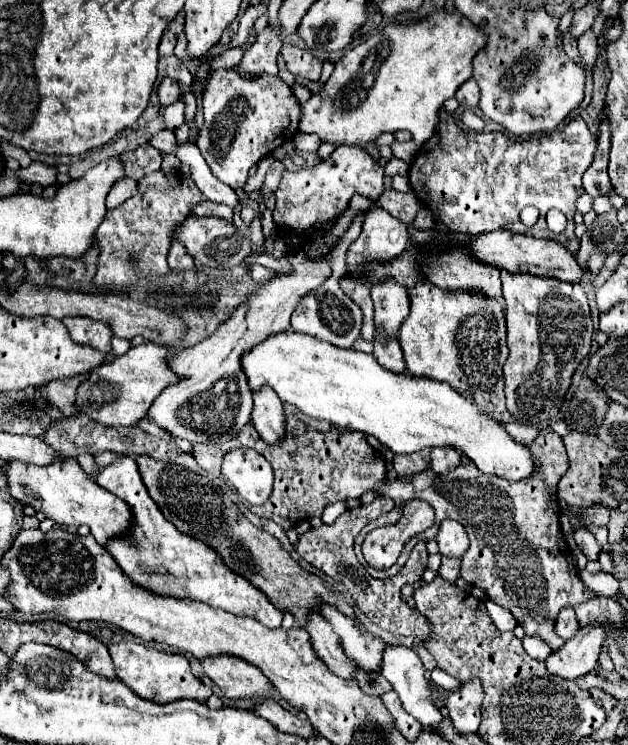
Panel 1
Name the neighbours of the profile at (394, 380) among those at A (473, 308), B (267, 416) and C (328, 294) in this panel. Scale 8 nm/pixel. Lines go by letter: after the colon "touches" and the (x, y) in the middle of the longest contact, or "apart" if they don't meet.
A: touches (440, 381)
B: touches (271, 391)
C: touches (320, 340)

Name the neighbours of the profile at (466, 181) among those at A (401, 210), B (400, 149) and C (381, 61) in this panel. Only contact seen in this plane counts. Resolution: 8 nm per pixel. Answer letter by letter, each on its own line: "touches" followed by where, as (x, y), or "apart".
A: touches (416, 197)
B: touches (415, 156)
C: touches (435, 129)

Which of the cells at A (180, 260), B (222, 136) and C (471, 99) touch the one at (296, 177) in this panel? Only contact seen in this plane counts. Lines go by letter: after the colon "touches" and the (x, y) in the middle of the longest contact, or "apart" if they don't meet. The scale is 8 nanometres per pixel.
A: apart
B: apart
C: apart

